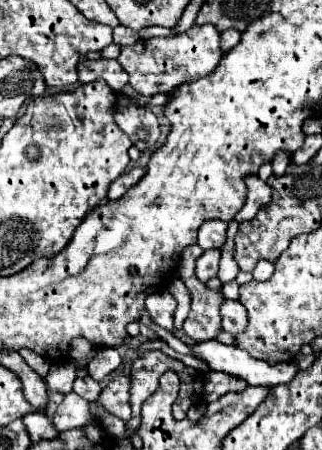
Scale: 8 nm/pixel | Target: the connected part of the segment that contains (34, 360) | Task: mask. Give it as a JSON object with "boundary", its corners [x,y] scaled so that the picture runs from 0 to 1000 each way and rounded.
{"boundary":[[[59,778],[59,787],[84,800],[84,809],[115,827],[130,838],[140,838],[146,833],[146,822],[152,822],[152,804],[140,800],[140,796],[127,796],[121,787],[109,787],[102,778]]]}

